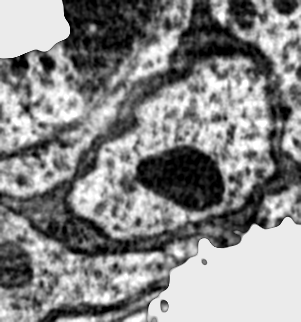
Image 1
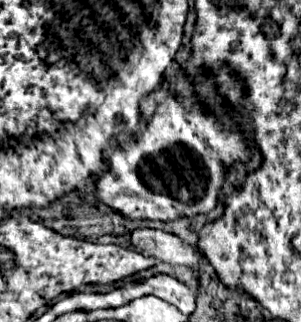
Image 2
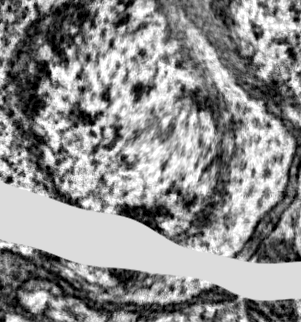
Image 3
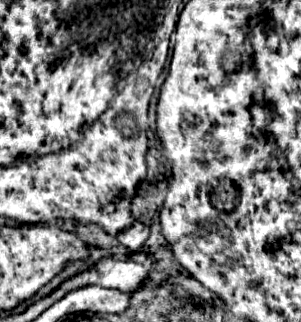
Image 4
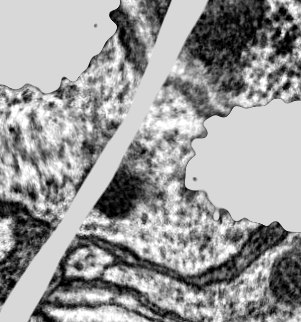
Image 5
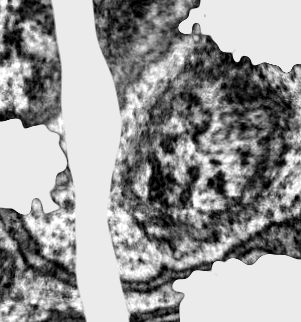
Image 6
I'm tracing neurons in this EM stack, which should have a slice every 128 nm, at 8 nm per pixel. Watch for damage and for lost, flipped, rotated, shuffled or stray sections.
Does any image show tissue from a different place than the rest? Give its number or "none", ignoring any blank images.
none

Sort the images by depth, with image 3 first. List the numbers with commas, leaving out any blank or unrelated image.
3, 6, 5, 1, 2, 4

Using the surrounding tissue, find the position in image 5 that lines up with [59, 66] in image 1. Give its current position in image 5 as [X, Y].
[256, 71]

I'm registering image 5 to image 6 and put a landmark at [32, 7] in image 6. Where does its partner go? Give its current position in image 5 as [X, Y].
[256, 16]

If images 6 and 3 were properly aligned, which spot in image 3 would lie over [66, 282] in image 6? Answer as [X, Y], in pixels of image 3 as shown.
[202, 293]

